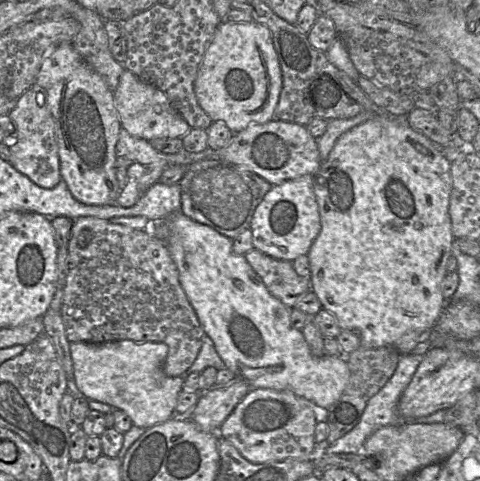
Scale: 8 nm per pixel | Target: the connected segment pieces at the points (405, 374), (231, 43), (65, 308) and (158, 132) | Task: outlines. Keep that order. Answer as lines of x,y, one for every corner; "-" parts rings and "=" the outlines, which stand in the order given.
412,353
407,355
400,355
398,366
396,367
392,377
373,397
369,399
360,418
360,421
356,424
356,426
344,436
337,439
335,442
329,445
324,445
323,451
326,453
361,453
362,446
366,439
383,426
401,425
404,423
432,424
443,422
446,414
446,409
438,410
433,414
415,418
413,420
406,420
398,412
397,407
399,399
405,388
410,383
416,370
418,369
419,364
423,360
423,356
424,355
417,355
=
222,20
204,51
194,81
197,101
211,120
223,122
233,133
251,124
266,123
275,118
281,89
282,72
270,30
255,21
239,24
=
83,216
73,220
68,250
68,273
64,285
61,315
65,325
66,337
69,342
102,343
118,340
132,340
135,342
163,342
168,346
168,353
163,363
163,371
169,377
181,376
195,361
203,345
203,337
206,334
198,317
190,304
179,282
179,272
171,258
166,241
126,225
114,224
108,220
92,216
=
125,69
120,76
114,93
114,105
121,127
130,135
150,141
156,138
182,138
191,127
171,105
167,96
152,84
139,79
133,72

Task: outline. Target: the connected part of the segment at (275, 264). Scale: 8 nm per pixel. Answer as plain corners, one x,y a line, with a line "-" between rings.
254,248
244,256
268,291
289,308
311,289
310,280
300,277
290,261
273,258

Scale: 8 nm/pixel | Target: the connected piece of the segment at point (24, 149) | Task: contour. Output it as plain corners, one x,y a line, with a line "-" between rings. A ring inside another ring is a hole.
37,85
27,89
8,113
13,126
9,163
33,183
45,189
54,188
61,180
54,120
46,102
45,90

